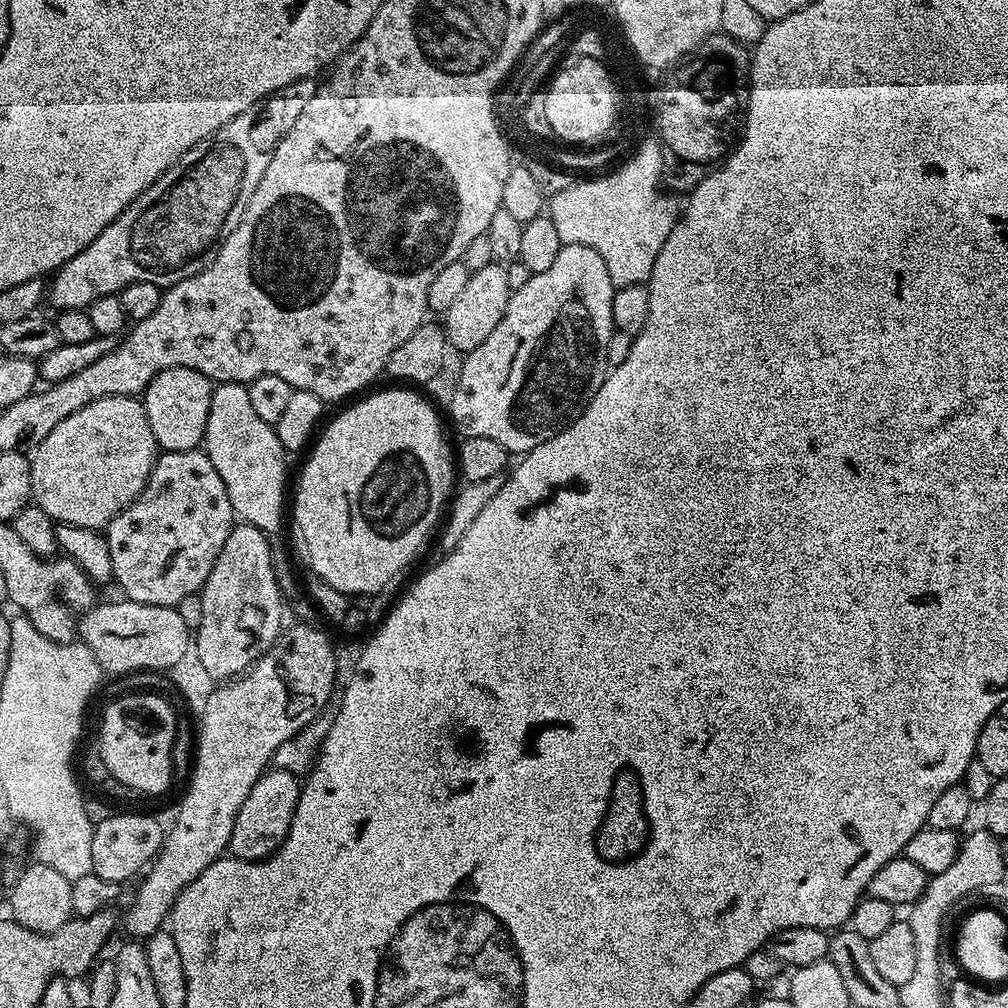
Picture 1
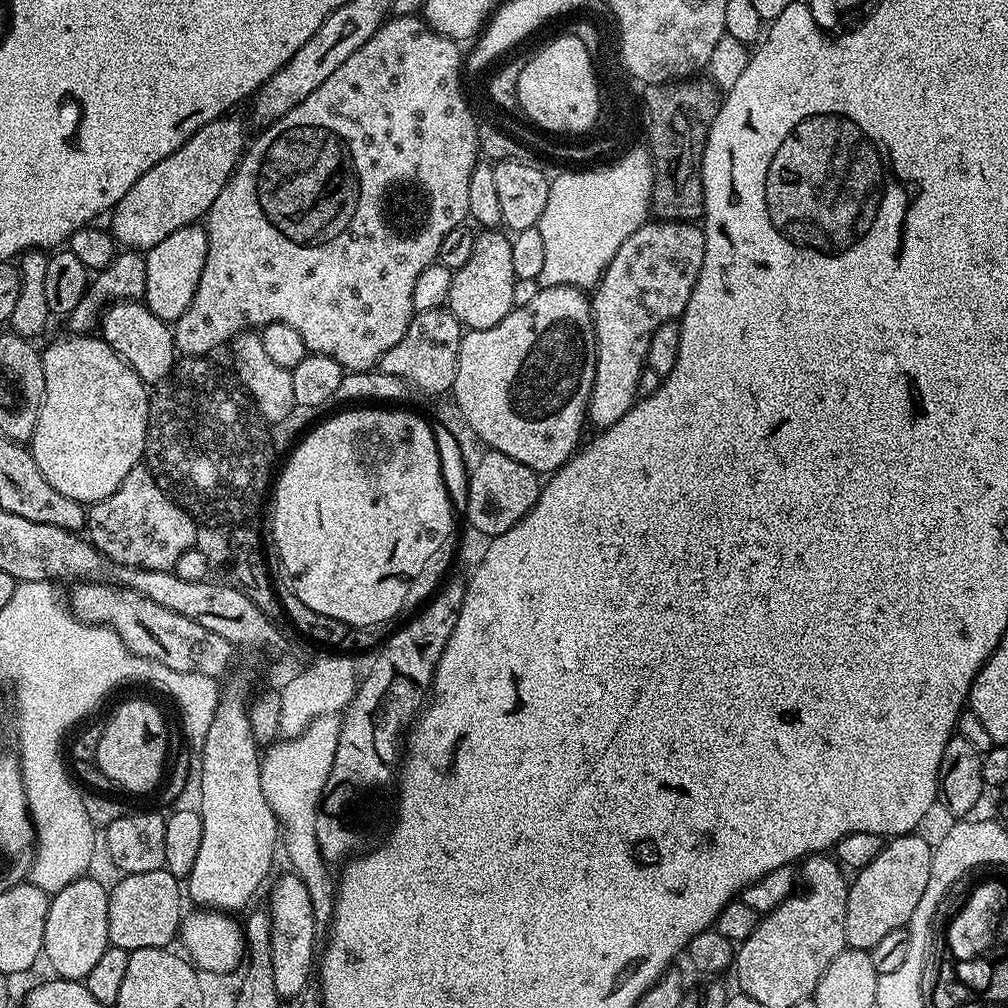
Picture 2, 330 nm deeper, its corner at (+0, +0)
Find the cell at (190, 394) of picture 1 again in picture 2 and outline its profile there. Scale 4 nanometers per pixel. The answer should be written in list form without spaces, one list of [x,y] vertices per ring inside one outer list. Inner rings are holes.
[[[122,300],[109,304],[108,307],[104,309],[98,321],[98,332],[102,339],[135,370],[138,374],[138,378],[143,380],[145,385],[155,386],[159,384],[161,380],[167,378],[172,372],[172,365],[175,364],[178,359],[174,332],[170,327],[169,321],[158,318],[158,314],[154,314],[150,311],[148,305],[143,302]]]

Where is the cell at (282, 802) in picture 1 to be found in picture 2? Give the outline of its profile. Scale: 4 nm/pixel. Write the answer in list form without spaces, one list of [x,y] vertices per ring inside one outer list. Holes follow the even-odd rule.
[[[294,874],[273,879],[272,893],[268,896],[266,911],[272,923],[270,934],[270,962],[274,962],[274,990],[282,998],[300,996],[308,979],[314,976],[314,961],[318,956],[316,931],[318,925],[314,918],[314,906],[310,902],[310,890]]]

